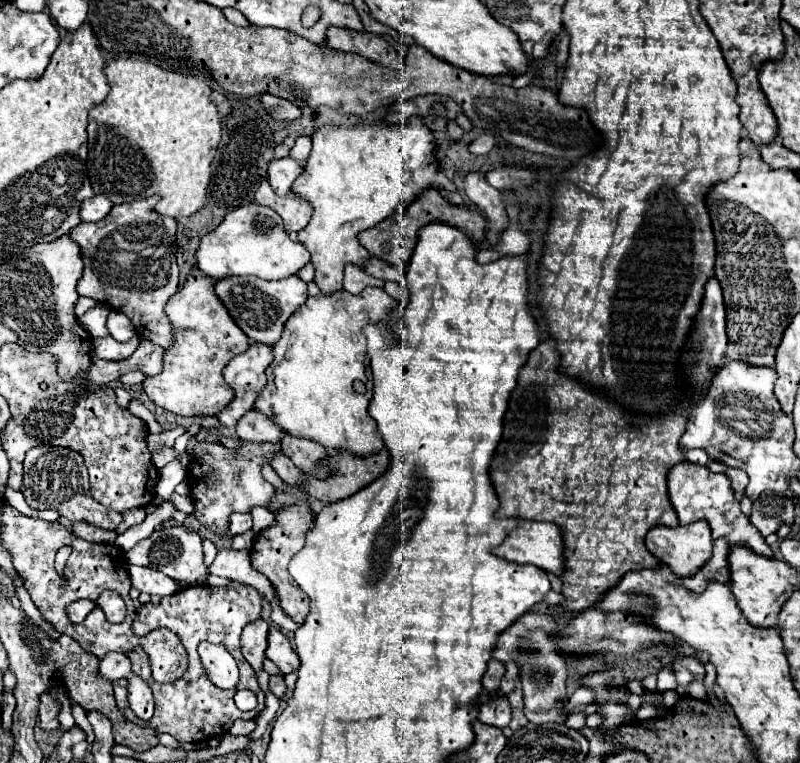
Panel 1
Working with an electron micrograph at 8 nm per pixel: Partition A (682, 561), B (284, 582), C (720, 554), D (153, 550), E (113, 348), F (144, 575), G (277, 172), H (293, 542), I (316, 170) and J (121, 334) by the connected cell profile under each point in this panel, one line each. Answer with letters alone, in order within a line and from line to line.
A
B H
C
D
E
F
G
I
J

